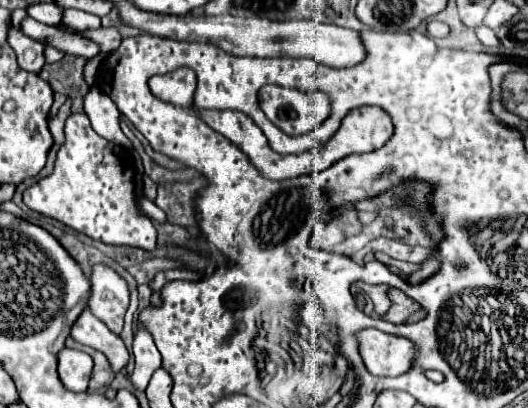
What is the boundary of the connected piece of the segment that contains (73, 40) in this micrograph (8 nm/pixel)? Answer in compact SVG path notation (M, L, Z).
M24 18L22 24L20 24L20 30L26 36L42 42L44 46L54 46L60 52L74 54L74 56L84 56L86 60L94 58L100 52L98 46L90 38L84 38L84 36L68 32L68 30L60 30L58 26L56 28L44 26L40 22L34 22L32 18Z

